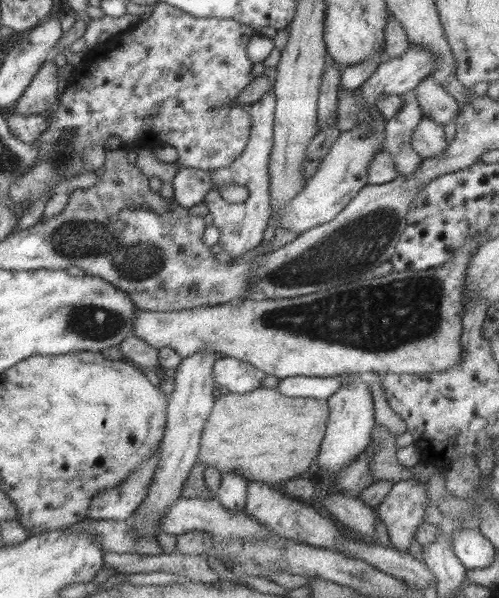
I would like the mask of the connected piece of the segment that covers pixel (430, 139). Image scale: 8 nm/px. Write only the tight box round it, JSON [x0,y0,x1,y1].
[410,118,447,159]

